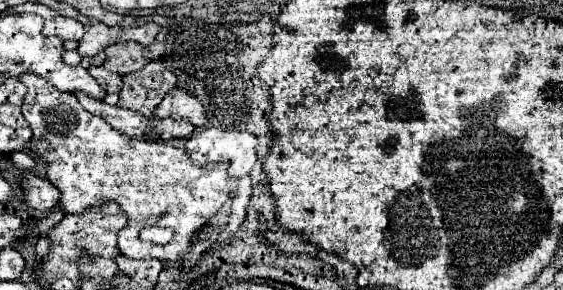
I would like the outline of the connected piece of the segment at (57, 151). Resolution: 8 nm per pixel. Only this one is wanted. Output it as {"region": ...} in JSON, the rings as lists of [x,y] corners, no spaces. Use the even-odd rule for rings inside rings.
{"region":[[[23,76],[27,86],[23,116],[33,130],[31,150],[47,162],[47,178],[59,188],[59,206],[65,212],[83,212],[87,206],[101,202],[119,202],[129,222],[119,232],[119,250],[127,258],[155,258],[161,264],[181,264],[191,252],[193,238],[209,224],[227,200],[233,200],[229,220],[219,230],[223,244],[235,236],[245,220],[251,198],[251,178],[235,178],[227,172],[227,164],[195,166],[185,148],[165,146],[145,138],[125,138],[103,118],[81,108],[73,94],[59,92],[49,80],[39,76]],[[149,226],[171,226],[173,238],[169,244],[151,244],[139,240],[139,232]]]}

